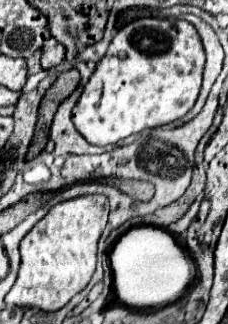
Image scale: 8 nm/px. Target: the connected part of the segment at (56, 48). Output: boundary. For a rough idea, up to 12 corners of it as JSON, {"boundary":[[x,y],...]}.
{"boundary":[[54,37],[42,47],[42,69],[60,65],[66,49]]}

